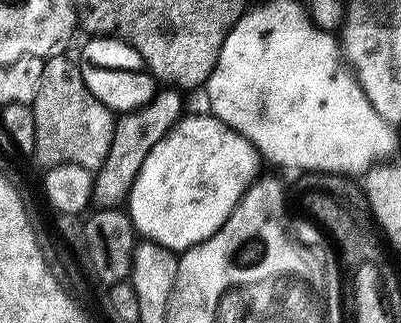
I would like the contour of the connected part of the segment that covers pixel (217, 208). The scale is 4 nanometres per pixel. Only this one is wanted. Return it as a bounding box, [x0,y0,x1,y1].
[126,113,262,253]

